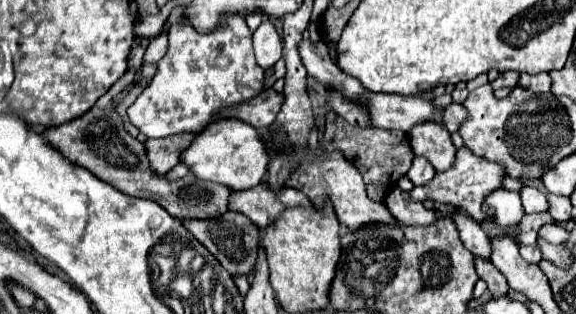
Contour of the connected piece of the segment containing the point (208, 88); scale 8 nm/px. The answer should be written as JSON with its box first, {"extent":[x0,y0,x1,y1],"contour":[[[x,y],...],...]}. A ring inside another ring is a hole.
{"extent":[127,17,265,137],"contour":[[[231,17],[219,33],[207,33],[207,37],[187,29],[187,25],[171,25],[169,49],[157,63],[153,81],[127,109],[127,115],[147,137],[203,131],[217,111],[261,93],[263,79],[265,71],[255,61],[251,31],[243,17]]]}

